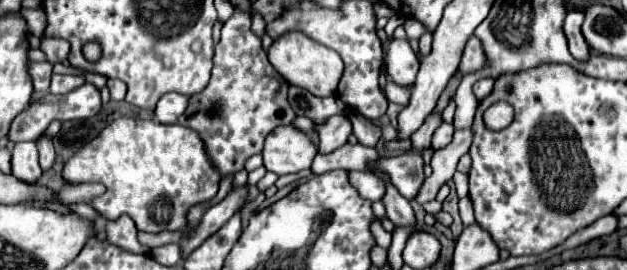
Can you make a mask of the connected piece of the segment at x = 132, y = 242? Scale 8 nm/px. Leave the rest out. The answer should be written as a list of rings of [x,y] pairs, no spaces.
[[[126,214],[116,218],[116,220],[108,220],[106,222],[106,234],[108,234],[108,242],[126,248],[128,252],[134,254],[148,254],[150,248],[142,246],[136,240],[136,226],[132,222],[132,218],[128,218]]]

